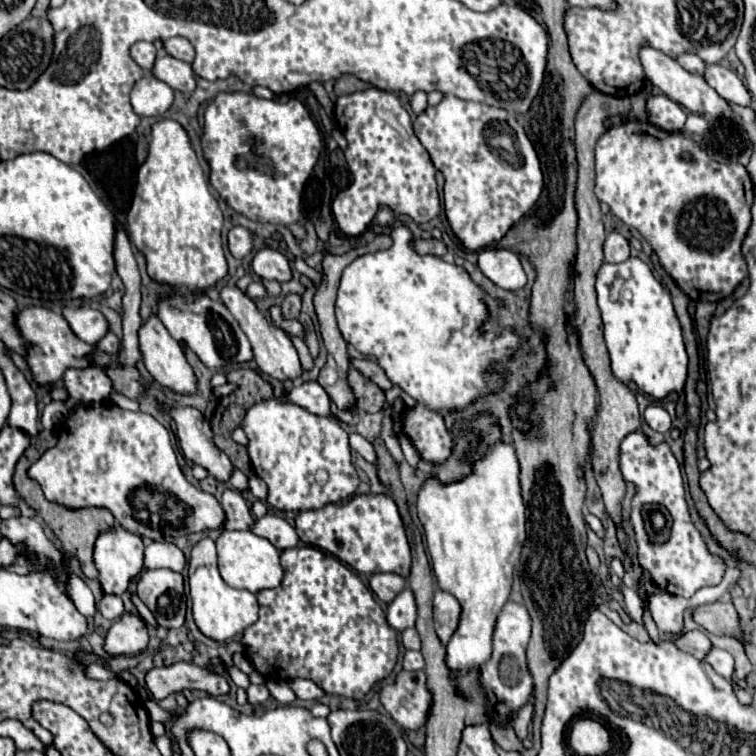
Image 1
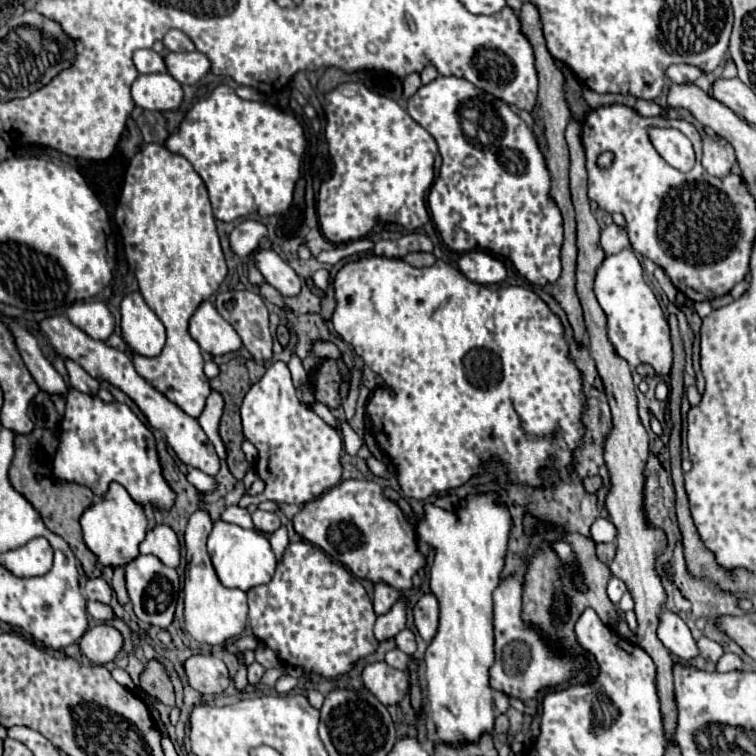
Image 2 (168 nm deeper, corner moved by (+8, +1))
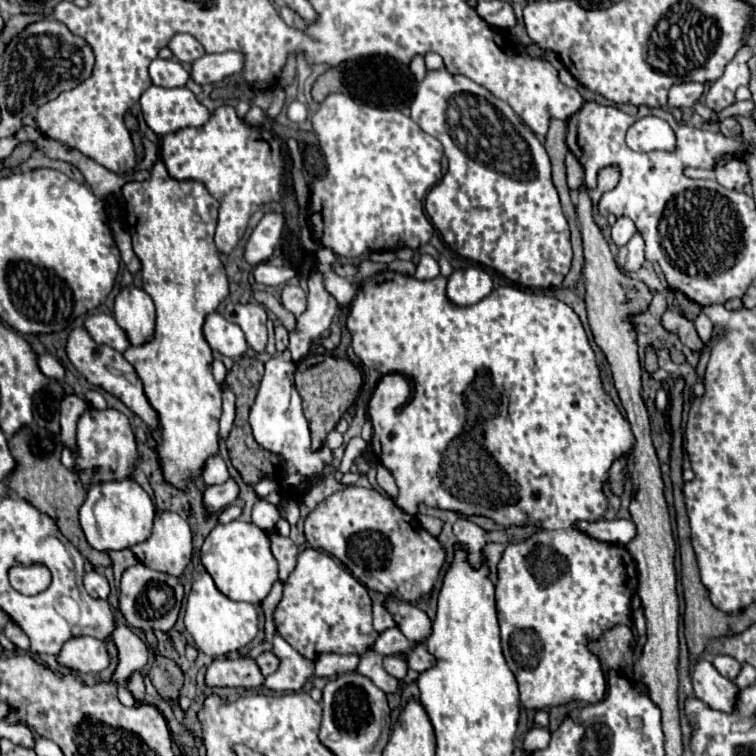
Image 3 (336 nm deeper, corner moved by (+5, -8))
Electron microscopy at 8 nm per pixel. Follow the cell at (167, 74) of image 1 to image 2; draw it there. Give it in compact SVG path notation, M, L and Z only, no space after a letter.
M201 51L191 53L169 53L165 57L167 73L173 75L181 85L195 85L203 75L211 71L209 57Z

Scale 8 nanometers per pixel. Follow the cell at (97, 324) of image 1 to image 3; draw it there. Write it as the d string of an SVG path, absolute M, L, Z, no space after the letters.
M92 314L84 320L84 328L96 344L106 344L118 352L124 352L130 346L124 330L116 324L112 314Z

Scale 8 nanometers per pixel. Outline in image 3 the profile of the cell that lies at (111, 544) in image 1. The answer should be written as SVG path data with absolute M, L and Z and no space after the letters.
M136 480L104 482L88 488L86 500L80 508L80 524L88 544L98 552L126 550L148 540L154 522L154 504Z

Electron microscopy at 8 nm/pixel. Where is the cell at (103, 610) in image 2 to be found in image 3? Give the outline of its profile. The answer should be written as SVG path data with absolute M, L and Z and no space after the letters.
M114 622L112 638L114 638L118 652L120 652L120 664L118 664L118 670L112 676L112 680L118 686L122 686L134 670L140 670L140 668L146 666L148 648L126 624L120 624L120 622Z

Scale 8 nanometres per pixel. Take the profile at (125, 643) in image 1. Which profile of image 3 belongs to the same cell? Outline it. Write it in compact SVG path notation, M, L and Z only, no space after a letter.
M72 638L58 654L58 662L78 672L102 672L110 664L110 652L104 640L98 638Z

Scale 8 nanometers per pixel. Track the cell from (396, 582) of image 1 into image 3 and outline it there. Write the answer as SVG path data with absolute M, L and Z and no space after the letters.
M380 602L380 604L374 604L372 612L374 612L374 630L384 632L384 630L388 630L388 628L396 626L394 616L392 616L392 614L390 614L390 610L386 608L386 604L382 604L382 602Z

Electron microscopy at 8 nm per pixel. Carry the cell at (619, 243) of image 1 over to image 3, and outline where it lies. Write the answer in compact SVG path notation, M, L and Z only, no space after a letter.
M618 218L616 224L612 226L612 240L618 248L622 248L634 234L636 234L636 226L628 218Z

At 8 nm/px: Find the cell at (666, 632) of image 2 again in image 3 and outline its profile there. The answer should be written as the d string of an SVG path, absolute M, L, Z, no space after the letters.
M700 658L690 672L690 680L694 686L694 694L704 700L710 708L732 712L736 694L740 688L736 688L728 678L720 676L718 670L704 658Z

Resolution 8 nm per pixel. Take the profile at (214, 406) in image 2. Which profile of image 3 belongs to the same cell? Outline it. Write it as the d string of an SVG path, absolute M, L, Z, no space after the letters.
M224 388L222 392L222 416L220 416L220 438L226 440L234 422L234 396L230 390Z

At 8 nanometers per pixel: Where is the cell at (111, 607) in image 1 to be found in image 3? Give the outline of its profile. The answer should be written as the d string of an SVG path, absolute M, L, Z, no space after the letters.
M92 570L92 572L88 572L84 576L84 588L86 588L86 592L92 598L96 598L96 600L108 600L108 594L110 594L108 580L102 574L98 574L96 570Z

